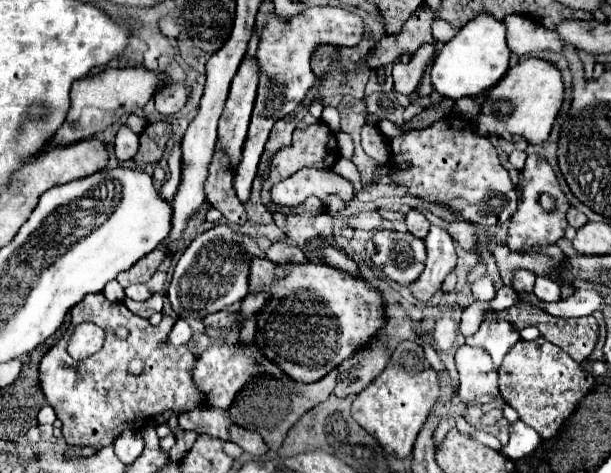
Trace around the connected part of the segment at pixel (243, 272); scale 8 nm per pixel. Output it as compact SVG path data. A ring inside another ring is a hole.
M220 225L208 229L206 233L198 235L190 247L182 253L178 259L172 281L168 287L168 299L172 303L172 309L180 317L196 317L202 319L210 313L222 311L230 307L232 303L244 299L248 295L248 273L250 273L250 261L252 257L244 249L242 235L220 235ZM222 257L222 259L210 259Z

